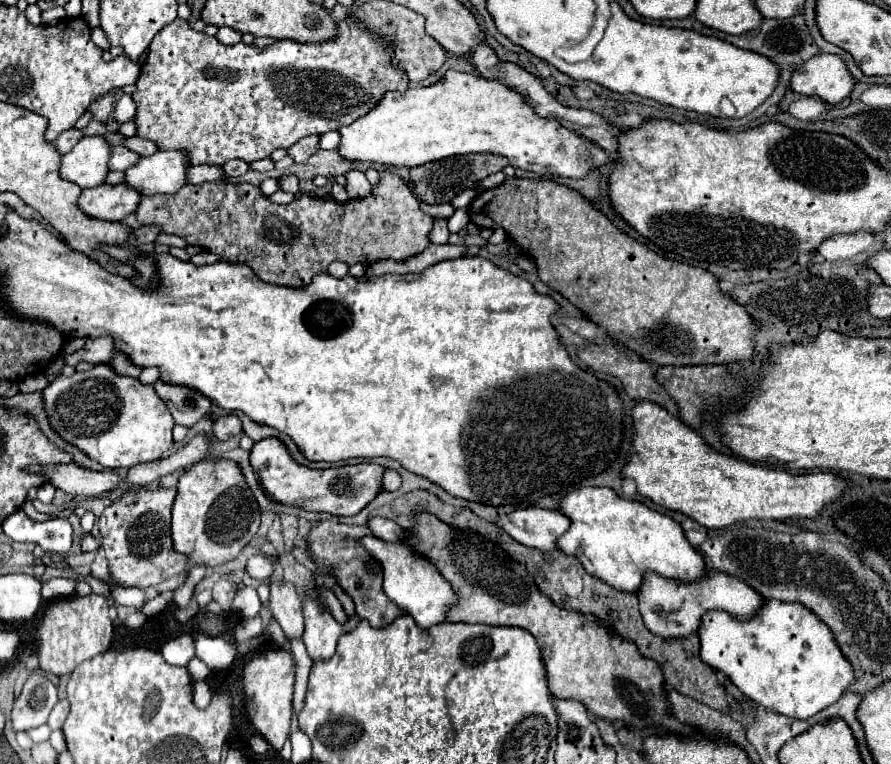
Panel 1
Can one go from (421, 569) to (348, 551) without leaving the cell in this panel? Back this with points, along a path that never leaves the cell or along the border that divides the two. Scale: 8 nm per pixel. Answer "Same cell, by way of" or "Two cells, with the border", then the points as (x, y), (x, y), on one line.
Two cells, with the border (372, 535), (360, 537), (359, 543), (381, 563), (383, 569), (383, 590), (388, 599), (392, 603), (398, 604), (404, 613)

